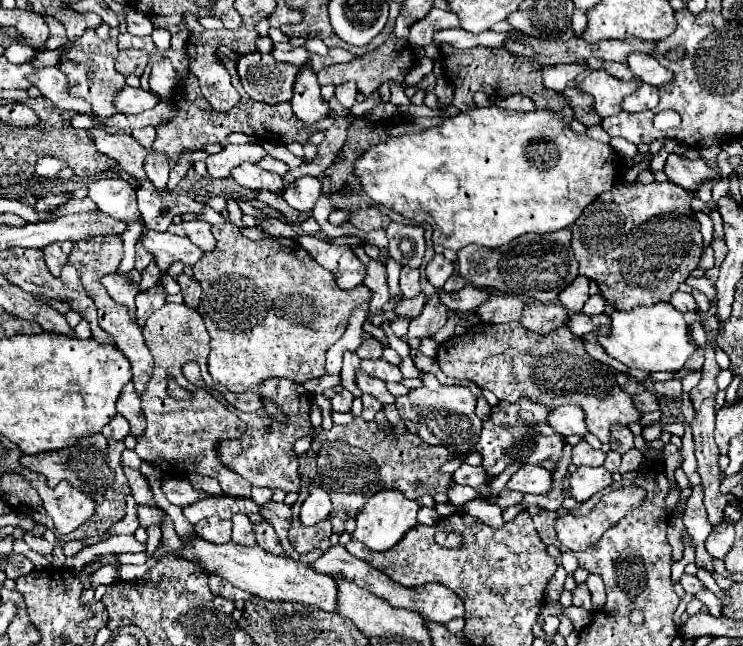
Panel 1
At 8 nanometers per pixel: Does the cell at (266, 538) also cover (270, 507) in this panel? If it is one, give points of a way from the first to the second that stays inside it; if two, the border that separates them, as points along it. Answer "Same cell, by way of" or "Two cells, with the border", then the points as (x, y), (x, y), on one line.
Two cells, with the border (264, 521), (266, 521), (267, 524), (270, 524), (274, 528), (274, 531), (278, 536), (280, 545), (284, 548), (285, 556)

